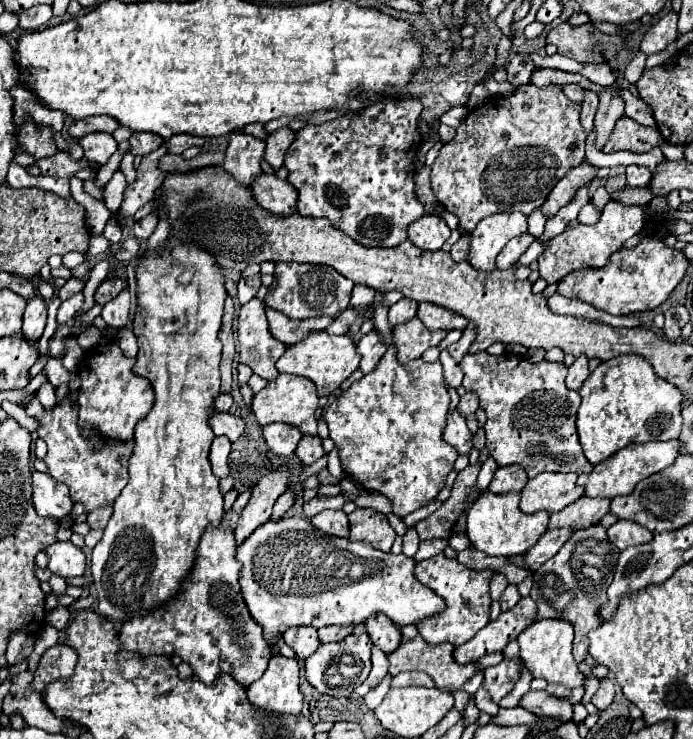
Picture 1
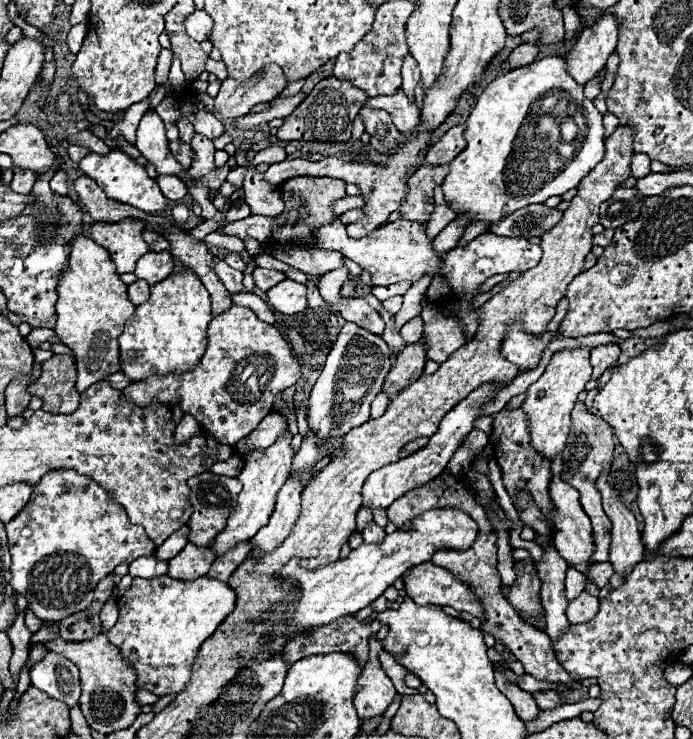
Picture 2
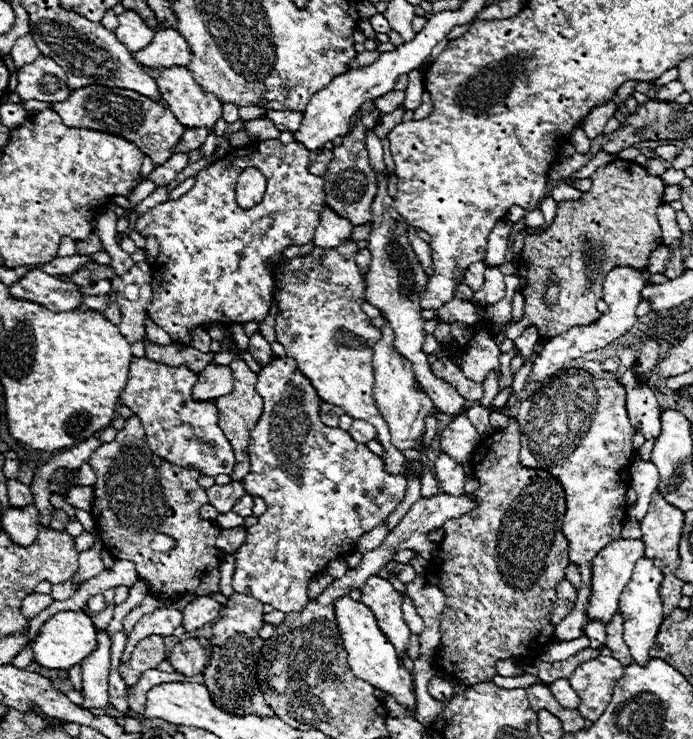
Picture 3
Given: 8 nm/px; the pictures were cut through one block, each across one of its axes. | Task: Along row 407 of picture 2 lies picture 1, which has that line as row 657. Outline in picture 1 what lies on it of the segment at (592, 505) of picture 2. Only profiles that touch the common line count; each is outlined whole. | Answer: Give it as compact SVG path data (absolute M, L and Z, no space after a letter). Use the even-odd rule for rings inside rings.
M596 524L586 530L574 530L572 536L566 540L560 552L544 562L534 572L534 586L532 586L532 600L538 604L538 620L540 618L562 618L572 622L576 628L574 638L574 658L582 662L588 654L588 632L598 626L596 612L606 602L606 588L612 584L616 560L620 550L610 544L606 536L606 528Z

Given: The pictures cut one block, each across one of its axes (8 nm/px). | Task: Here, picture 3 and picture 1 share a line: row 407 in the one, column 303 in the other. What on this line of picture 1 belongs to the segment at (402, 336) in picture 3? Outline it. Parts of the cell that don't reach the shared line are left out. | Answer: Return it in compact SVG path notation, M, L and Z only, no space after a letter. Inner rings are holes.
M308 434L302 436L302 440L300 440L298 448L296 448L296 456L300 458L300 462L304 466L316 462L322 454L324 454L324 448L322 448L318 436L308 436Z

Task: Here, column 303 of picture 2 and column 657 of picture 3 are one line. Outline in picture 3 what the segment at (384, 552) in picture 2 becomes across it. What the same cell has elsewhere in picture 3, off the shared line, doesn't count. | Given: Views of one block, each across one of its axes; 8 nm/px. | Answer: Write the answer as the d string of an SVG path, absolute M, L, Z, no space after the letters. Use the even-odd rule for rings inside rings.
M640 558L634 566L632 578L628 582L628 586L624 588L624 592L620 594L620 602L618 602L618 612L624 620L624 644L630 650L630 656L636 660L636 664L646 666L650 660L650 648L654 646L658 628L664 620L662 616L662 604L658 598L658 590L660 590L660 582L662 582L662 572L660 568L654 566L652 558Z

